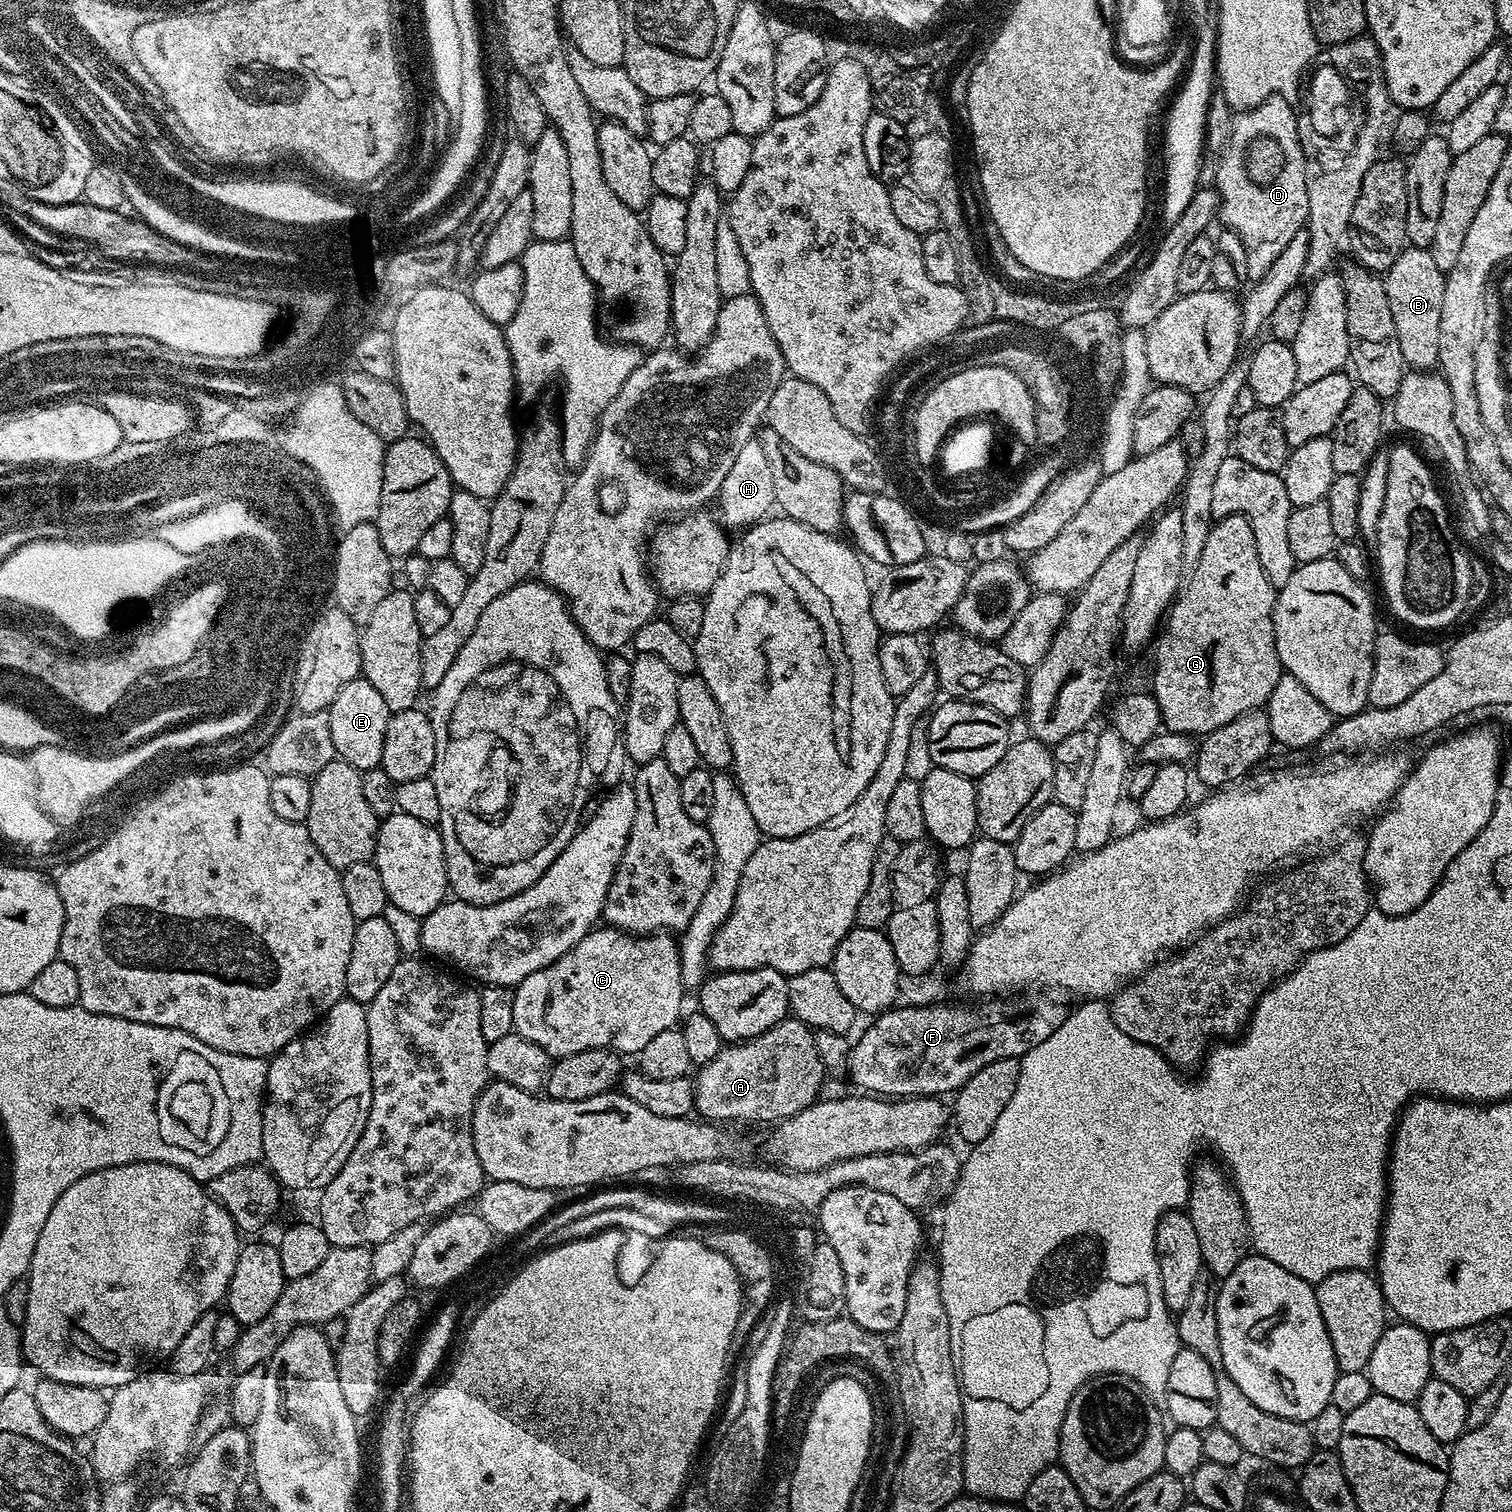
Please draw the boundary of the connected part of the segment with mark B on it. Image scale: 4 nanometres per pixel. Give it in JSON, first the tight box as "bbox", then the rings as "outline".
{"bbox":[1383,246,1445,370],"outline":[[[1405,246],[1394,261],[1394,266],[1383,273],[1386,299],[1390,302],[1390,314],[1398,334],[1398,346],[1402,346],[1402,358],[1409,369],[1432,370],[1438,365],[1438,330],[1442,323],[1445,275],[1438,270],[1429,249],[1411,246]]]}

